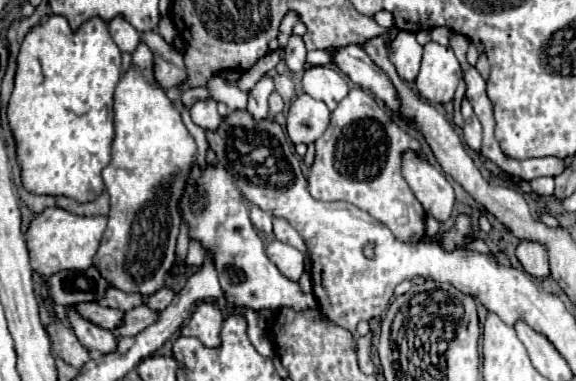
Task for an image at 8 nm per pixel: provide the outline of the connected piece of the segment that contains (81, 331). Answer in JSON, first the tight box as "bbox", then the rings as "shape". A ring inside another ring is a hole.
{"bbox":[67,305,117,353],"shape":[[[69,305],[67,307],[67,319],[69,319],[69,325],[71,325],[75,337],[89,351],[109,353],[109,351],[113,351],[113,347],[117,347],[117,341],[115,341],[113,333],[97,327],[95,323],[91,323],[83,315],[79,315],[79,311],[75,309],[75,305]]]}

